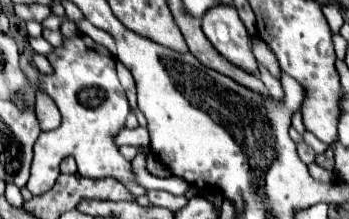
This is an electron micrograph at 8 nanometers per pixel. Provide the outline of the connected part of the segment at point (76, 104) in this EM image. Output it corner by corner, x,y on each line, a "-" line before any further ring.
77,34
72,38
63,38
63,45
53,49
53,53
47,55
53,73
51,75
43,75
39,73
39,81
37,81
37,91
49,95
55,105
61,111
61,125
55,131
47,131
41,133
39,139
35,141
33,147
33,163
31,163
30,177
26,185
27,189
33,195
41,195
45,191
49,191
59,175
59,163
73,155
78,167
78,173
81,177
87,179
115,179
119,183
123,183
133,195
137,195
137,181
135,177
131,177
131,163
115,149
113,141
115,135
125,127
125,117
129,115
129,103
125,97
125,89
119,83
116,71
116,59
106,49
99,47
98,50
88,48
88,43
95,43
91,38
86,35

